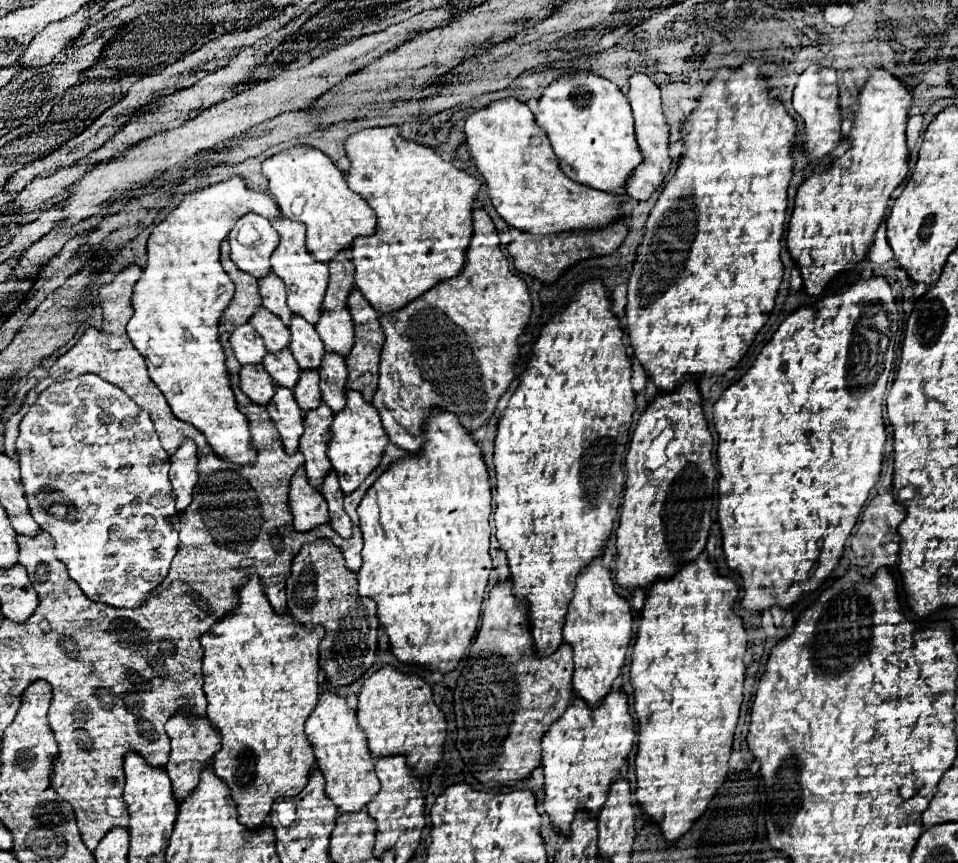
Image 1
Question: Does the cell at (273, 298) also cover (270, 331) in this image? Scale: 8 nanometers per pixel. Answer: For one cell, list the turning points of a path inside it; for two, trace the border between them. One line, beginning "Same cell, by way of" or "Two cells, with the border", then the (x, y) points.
Two cells, with the border (262, 306), (272, 314), (280, 317), (281, 321), (288, 326)

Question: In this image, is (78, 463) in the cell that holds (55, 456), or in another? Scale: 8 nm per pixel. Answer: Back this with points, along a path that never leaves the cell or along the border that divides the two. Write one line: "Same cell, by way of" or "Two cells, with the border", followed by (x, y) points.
Same cell, by way of (68, 459)

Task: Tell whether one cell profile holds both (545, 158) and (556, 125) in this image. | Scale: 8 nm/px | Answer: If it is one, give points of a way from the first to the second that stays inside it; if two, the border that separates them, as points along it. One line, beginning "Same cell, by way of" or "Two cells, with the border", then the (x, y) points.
Two cells, with the border (534, 116), (536, 124), (543, 129), (551, 142), (551, 147), (555, 152), (561, 171), (571, 181), (616, 195)

